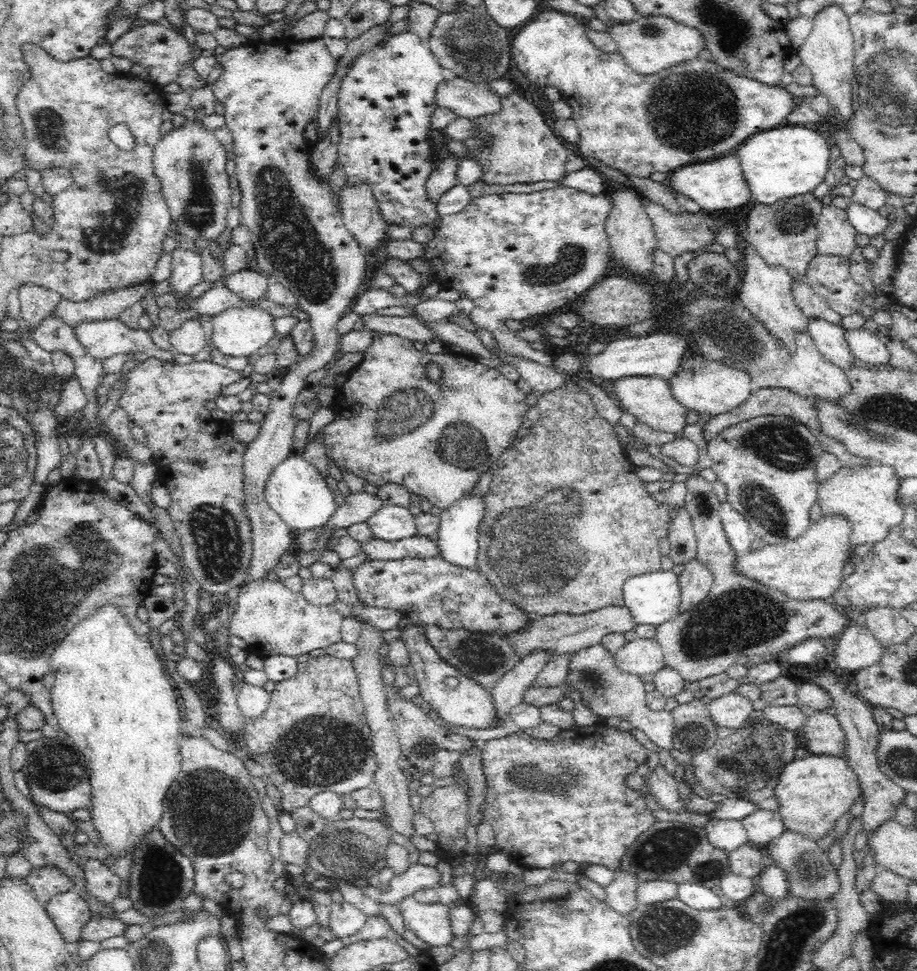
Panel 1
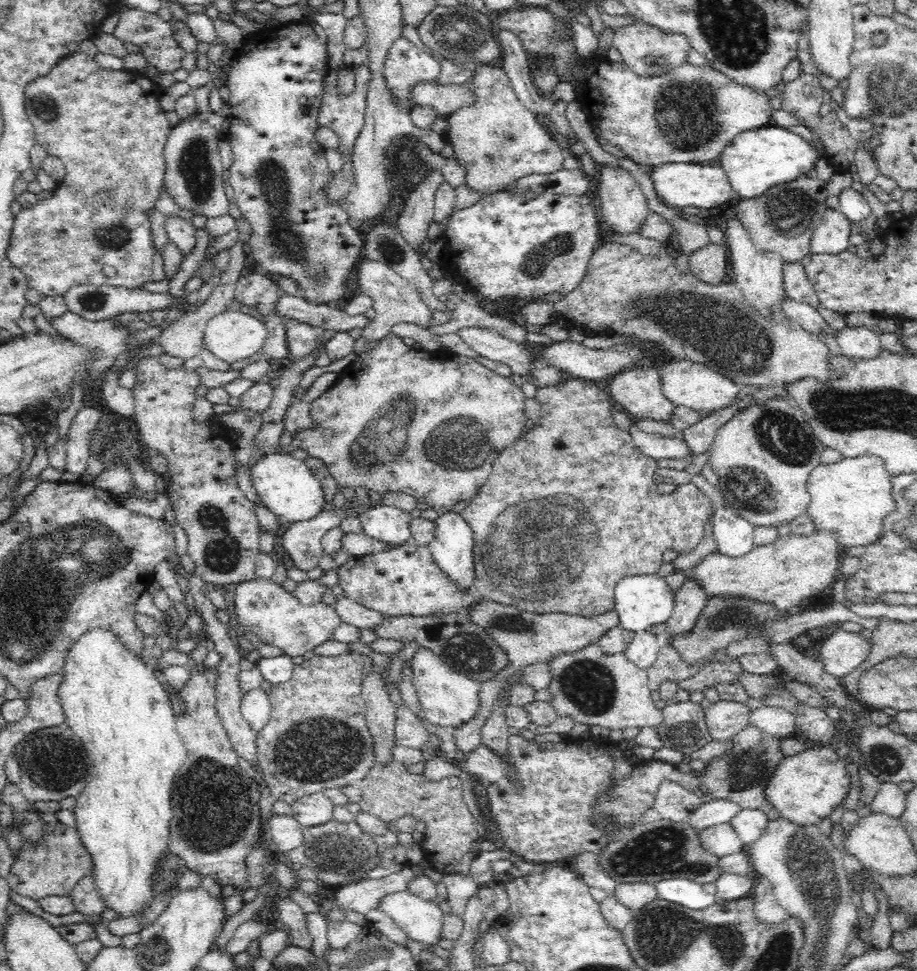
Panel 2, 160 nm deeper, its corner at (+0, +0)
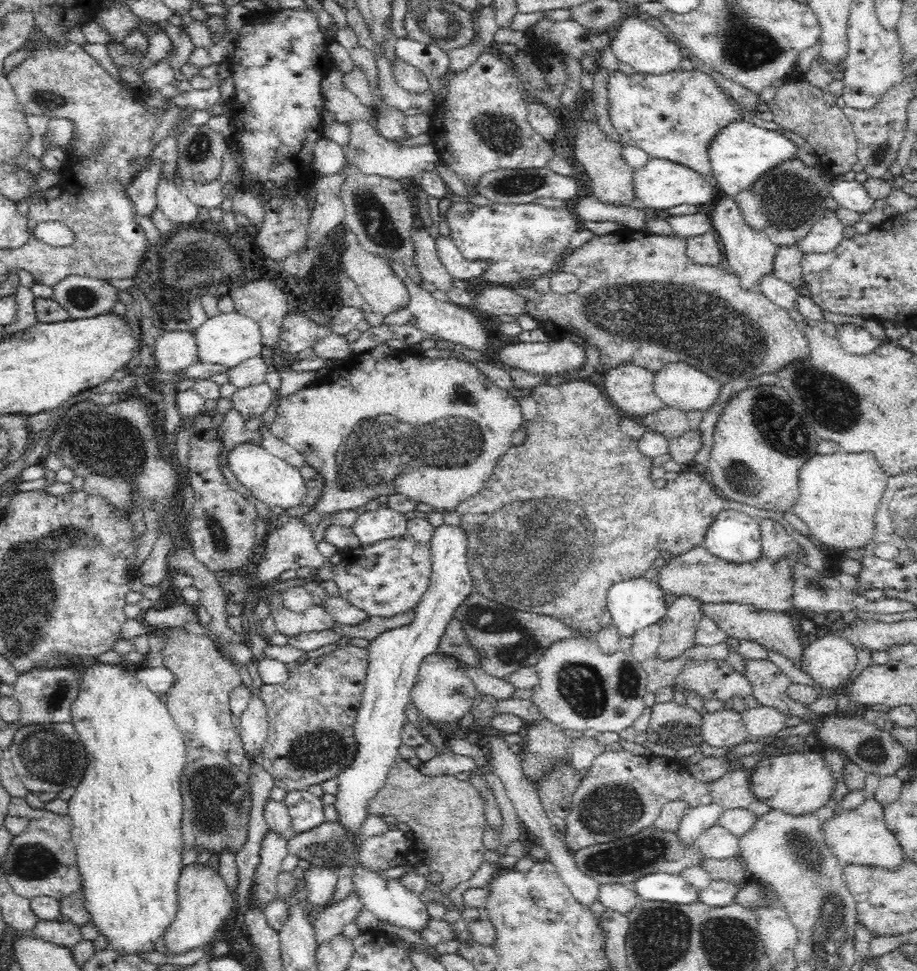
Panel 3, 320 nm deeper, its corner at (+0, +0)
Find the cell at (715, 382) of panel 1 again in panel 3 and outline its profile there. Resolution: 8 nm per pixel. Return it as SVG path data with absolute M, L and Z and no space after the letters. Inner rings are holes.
M685 362L665 364L655 372L654 392L660 401L688 413L704 413L718 398L721 383Z

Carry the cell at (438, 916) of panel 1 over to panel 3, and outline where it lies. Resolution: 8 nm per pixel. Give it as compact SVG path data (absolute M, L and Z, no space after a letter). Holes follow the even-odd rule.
M362 864L356 865L353 871L353 891L356 891L356 894L358 894L363 908L370 910L379 921L419 932L420 929L427 925L428 921L432 920L426 910L426 904L420 900L420 896L416 895L413 891L407 890L398 879L392 878L392 880L388 880L388 878L380 876L379 872L373 872Z

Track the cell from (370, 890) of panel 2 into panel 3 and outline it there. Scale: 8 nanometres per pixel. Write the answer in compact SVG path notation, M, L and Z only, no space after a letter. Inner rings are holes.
M356 891L341 901L328 904L311 915L310 923L315 930L315 939L318 944L332 940L334 936L342 933L346 924L353 922L363 908Z

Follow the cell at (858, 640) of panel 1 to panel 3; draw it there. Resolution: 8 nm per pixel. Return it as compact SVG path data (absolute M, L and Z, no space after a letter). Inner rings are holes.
M826 634L803 648L801 670L836 697L840 684L856 666L856 647L846 638Z

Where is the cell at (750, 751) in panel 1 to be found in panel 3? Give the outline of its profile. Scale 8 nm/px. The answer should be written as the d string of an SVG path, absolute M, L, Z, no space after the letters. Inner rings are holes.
M754 760L740 769L731 769L719 780L709 783L711 800L722 809L743 809L756 815L763 816L770 812L770 806L758 801L750 789L750 774L754 767Z

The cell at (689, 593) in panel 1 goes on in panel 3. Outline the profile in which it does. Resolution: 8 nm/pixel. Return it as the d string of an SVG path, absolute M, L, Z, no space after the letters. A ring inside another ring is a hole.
M677 596L667 608L665 620L662 622L662 642L655 656L664 660L672 660L696 646L694 637L698 622L704 617L700 605L702 602L691 596Z

